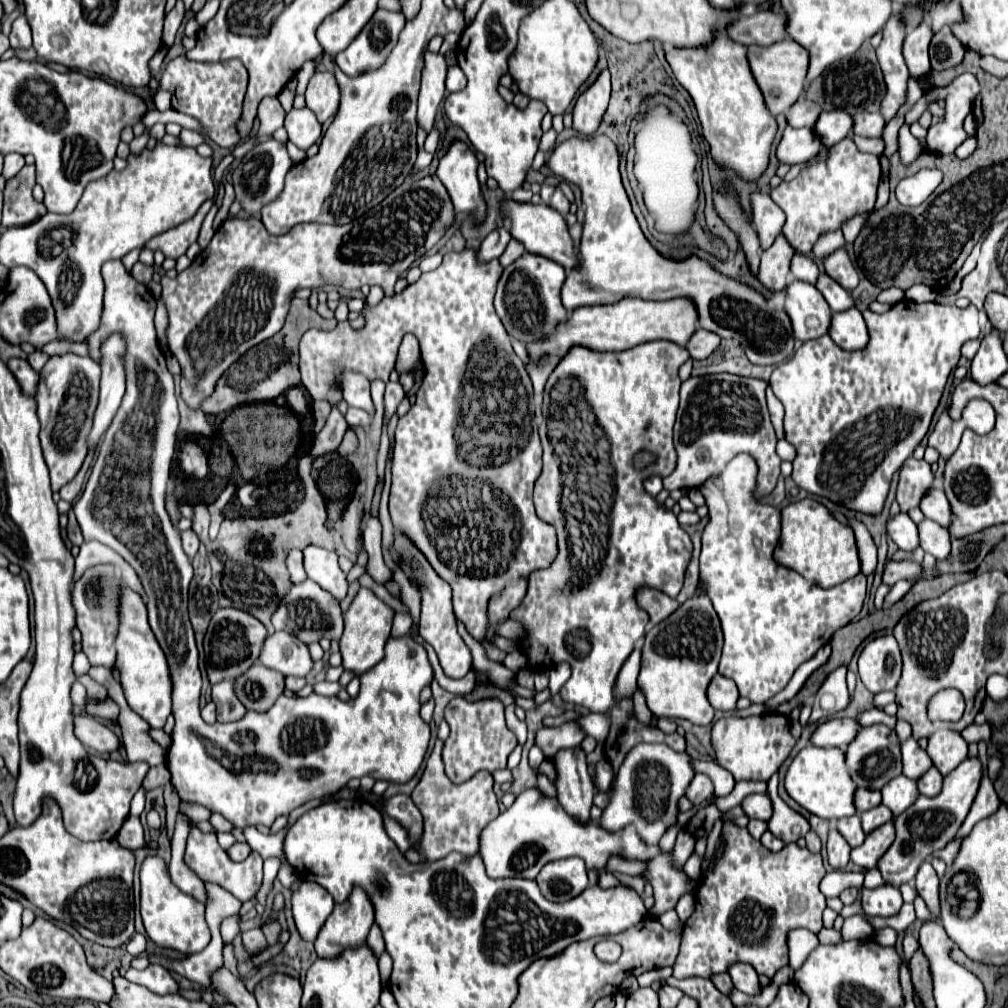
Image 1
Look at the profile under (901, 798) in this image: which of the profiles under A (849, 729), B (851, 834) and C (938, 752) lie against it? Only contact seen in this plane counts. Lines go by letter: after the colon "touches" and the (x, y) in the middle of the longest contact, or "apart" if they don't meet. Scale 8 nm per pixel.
A: apart
B: apart
C: apart

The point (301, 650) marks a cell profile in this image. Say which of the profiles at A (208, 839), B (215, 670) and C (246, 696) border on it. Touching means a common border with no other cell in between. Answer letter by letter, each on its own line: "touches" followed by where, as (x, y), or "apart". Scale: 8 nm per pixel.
A: apart
B: touches (261, 647)
C: touches (274, 670)

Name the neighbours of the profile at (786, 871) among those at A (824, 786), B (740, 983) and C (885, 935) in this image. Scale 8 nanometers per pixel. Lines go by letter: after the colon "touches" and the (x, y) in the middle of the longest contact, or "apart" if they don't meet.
A: apart
B: touches (744, 963)
C: apart

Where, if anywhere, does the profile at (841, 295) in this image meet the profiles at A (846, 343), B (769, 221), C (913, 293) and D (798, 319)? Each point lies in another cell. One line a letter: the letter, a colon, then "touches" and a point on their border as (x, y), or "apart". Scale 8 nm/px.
A: touches (844, 311)
B: apart
C: apart
D: touches (824, 298)

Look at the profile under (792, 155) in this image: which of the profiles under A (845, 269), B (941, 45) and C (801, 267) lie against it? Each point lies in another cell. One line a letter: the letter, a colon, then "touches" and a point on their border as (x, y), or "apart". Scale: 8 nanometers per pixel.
A: apart
B: apart
C: apart

